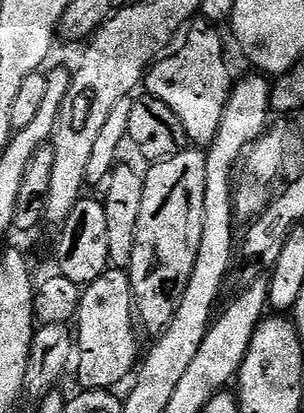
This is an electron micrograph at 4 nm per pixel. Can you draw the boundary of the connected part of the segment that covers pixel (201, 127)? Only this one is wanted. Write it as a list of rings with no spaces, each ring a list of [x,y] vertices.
[[[203,18],[193,20],[175,45],[176,52],[169,51],[161,56],[148,69],[143,83],[147,95],[166,102],[166,106],[178,114],[178,120],[186,126],[189,141],[201,150],[207,149],[218,134],[234,83],[234,75],[224,57],[224,40],[216,28],[219,27],[215,23]]]

